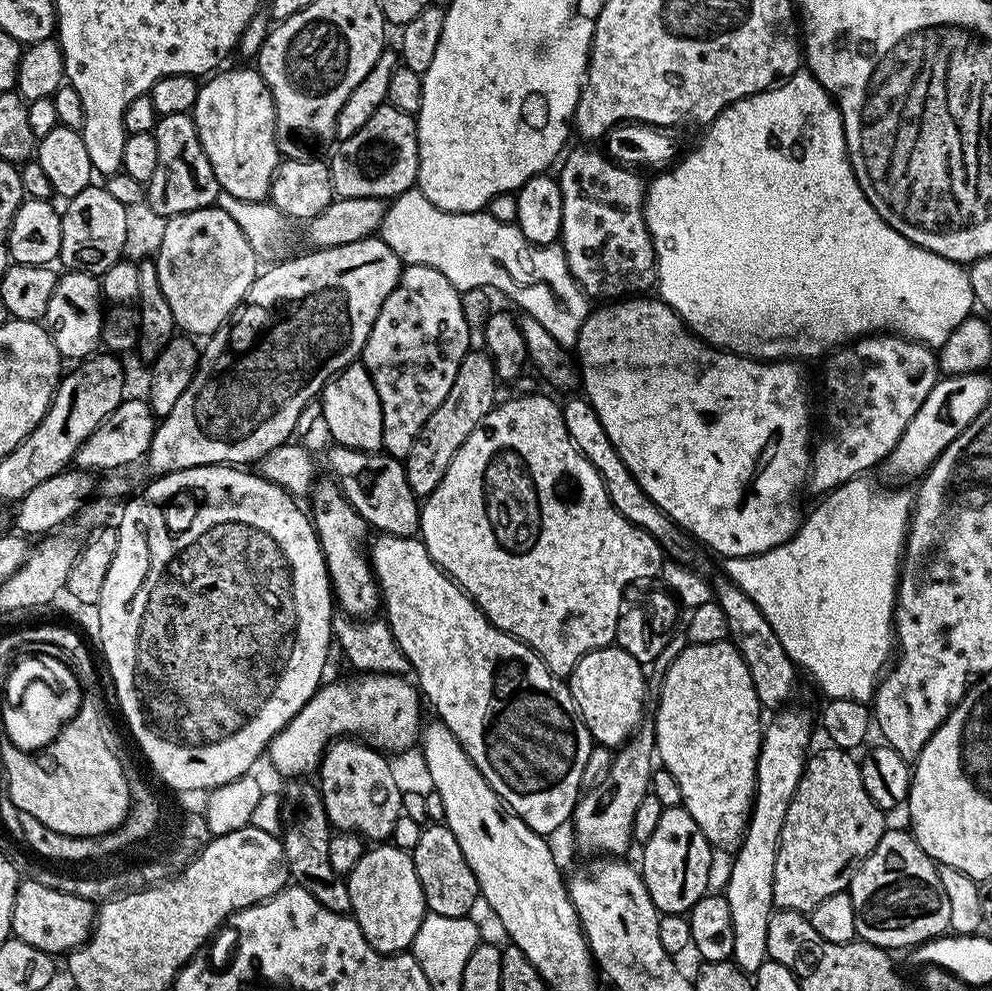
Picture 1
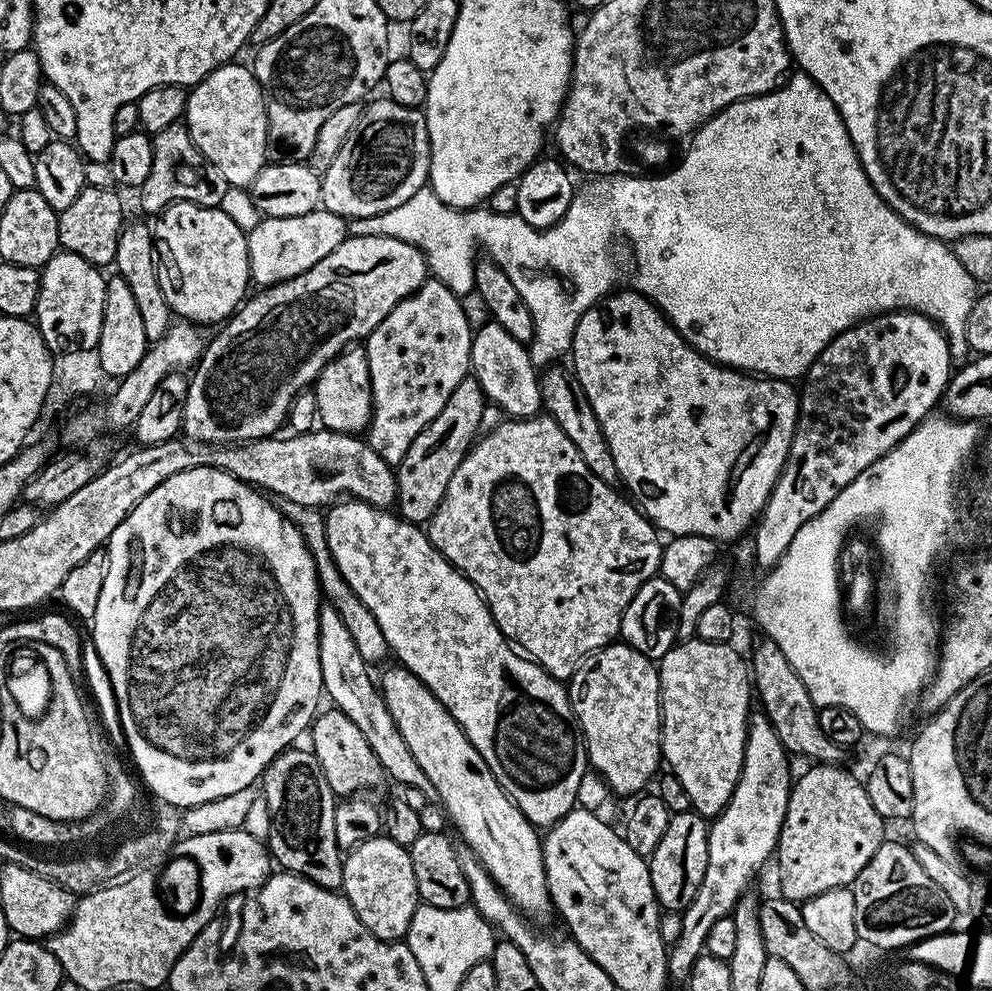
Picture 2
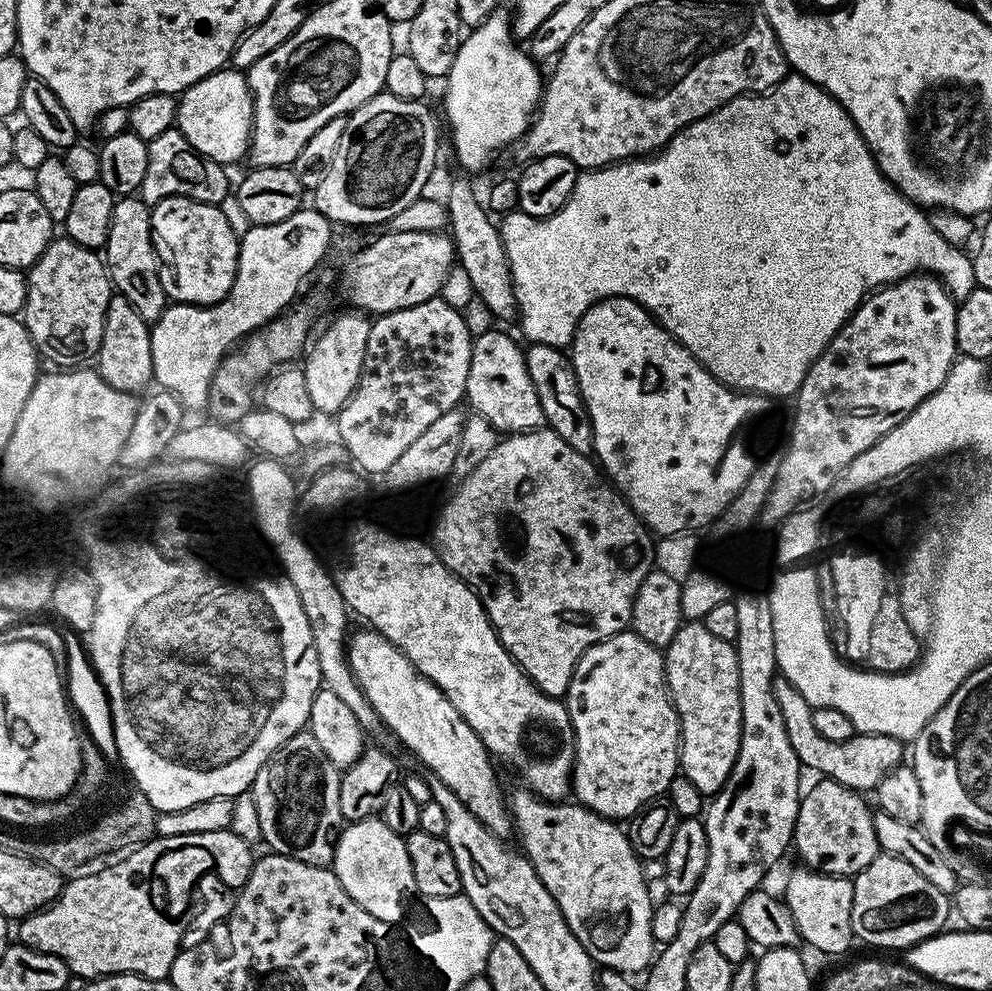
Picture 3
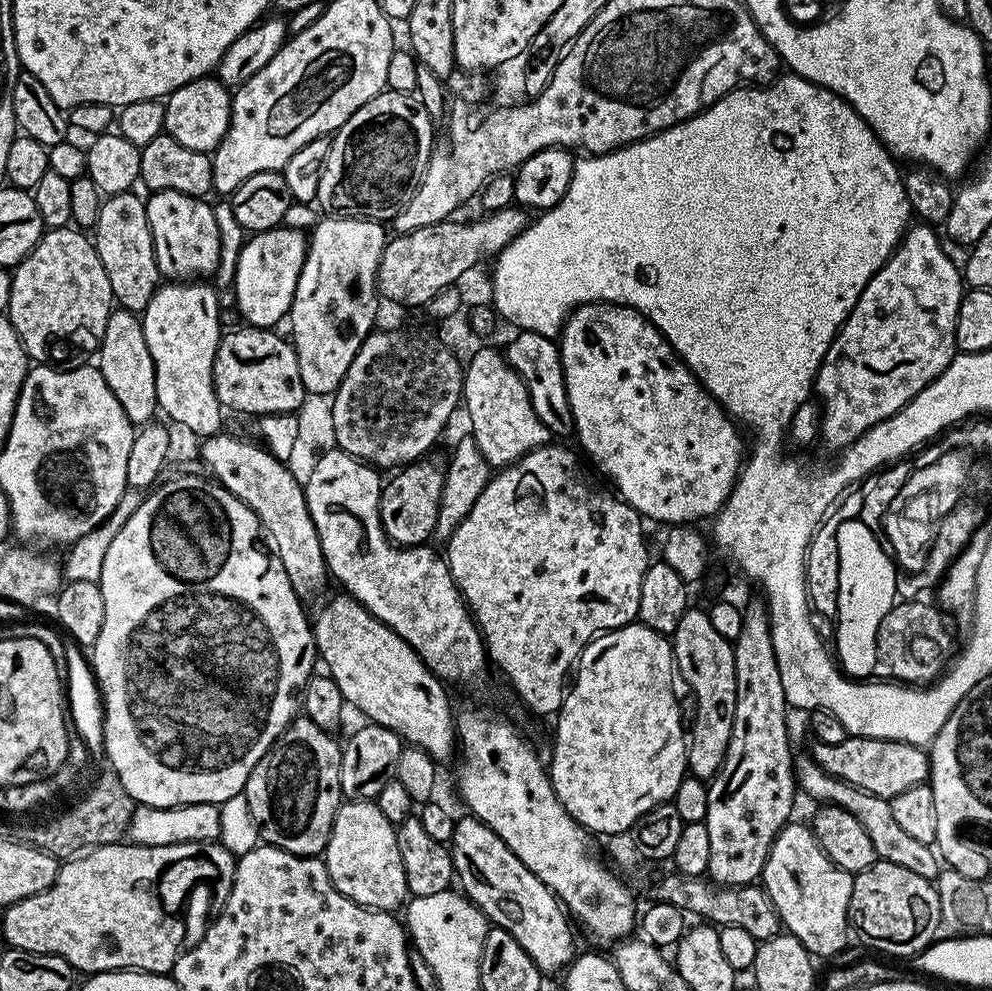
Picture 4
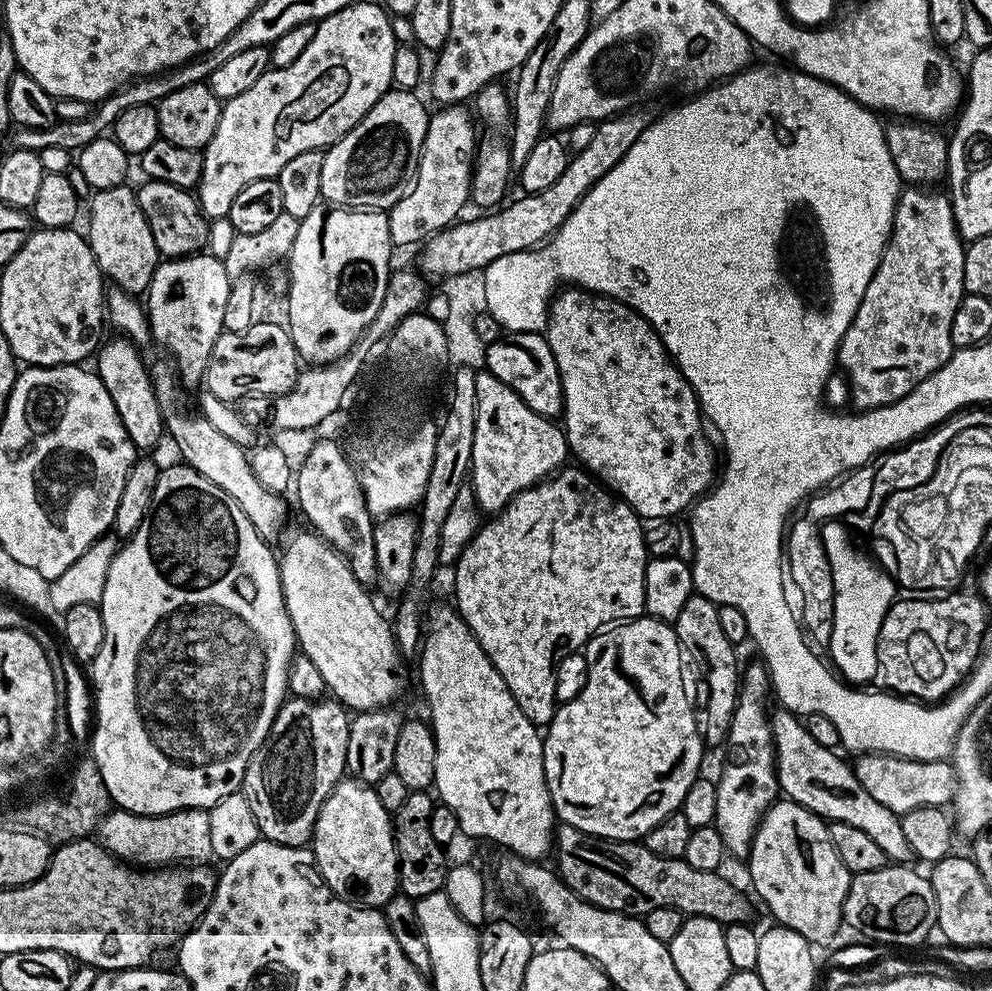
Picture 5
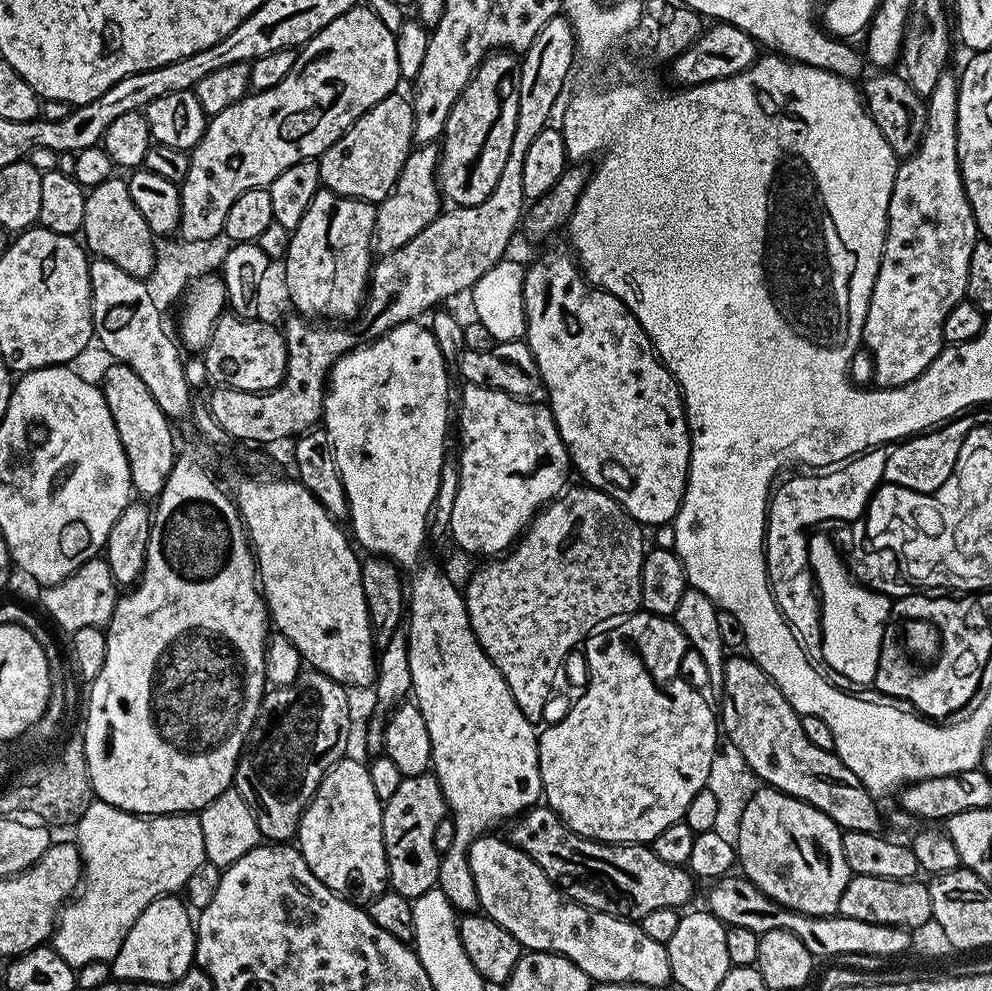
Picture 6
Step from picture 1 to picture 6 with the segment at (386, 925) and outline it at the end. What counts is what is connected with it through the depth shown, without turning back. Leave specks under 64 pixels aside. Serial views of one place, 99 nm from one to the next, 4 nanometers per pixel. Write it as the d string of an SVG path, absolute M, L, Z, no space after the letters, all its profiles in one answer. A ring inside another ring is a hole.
M347 758L337 762L324 775L324 781L306 806L300 819L300 829L295 835L300 852L306 858L306 866L310 866L314 878L353 902L371 902L379 898L389 887L388 863L382 838L383 813L382 801L378 794L374 794L374 785L370 782L368 764L359 764Z

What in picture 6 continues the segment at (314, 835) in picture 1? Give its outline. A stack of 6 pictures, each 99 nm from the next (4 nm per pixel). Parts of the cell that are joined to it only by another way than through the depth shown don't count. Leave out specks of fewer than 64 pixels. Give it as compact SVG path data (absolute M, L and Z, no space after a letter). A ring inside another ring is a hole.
M301 671L300 677L292 684L265 691L264 700L260 704L258 724L268 733L256 745L253 743L240 753L240 761L236 764L234 787L253 812L261 837L268 842L288 842L300 829L302 814L312 801L318 786L324 781L324 775L337 762L345 759L344 752L351 724L347 687L321 672Z

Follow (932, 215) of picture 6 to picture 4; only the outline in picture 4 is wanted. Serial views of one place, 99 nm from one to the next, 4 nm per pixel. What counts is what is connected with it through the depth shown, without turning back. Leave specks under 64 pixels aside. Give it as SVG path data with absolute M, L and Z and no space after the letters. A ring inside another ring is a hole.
M923 222L913 223L911 227L909 227L908 231L904 234L904 239L900 241L900 245L898 245L896 251L893 252L892 257L876 271L870 278L870 282L866 282L866 286L862 290L858 302L850 310L850 314L844 320L843 326L840 327L840 331L837 332L836 337L833 338L832 345L826 350L824 361L821 362L820 368L816 372L814 392L818 397L823 413L819 424L819 435L830 447L836 448L835 450L849 448L862 434L866 434L866 430L870 430L878 422L882 422L886 418L898 414L898 410L905 408L924 387L928 384L933 384L934 381L946 371L949 364L952 363L954 357L957 355L956 319L958 318L960 303L966 291L966 281L958 264L955 264L955 262L944 253L944 248L940 245L940 240L936 237L936 232L937 229L933 227L933 225Z

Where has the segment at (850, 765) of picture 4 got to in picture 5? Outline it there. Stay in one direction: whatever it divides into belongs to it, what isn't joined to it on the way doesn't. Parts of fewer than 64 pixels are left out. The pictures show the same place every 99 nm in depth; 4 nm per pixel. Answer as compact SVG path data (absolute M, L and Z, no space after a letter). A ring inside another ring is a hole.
M866 752L857 755L854 760L856 777L862 782L866 794L871 794L875 800L882 802L886 810L905 816L910 810L919 808L944 808L956 799L956 769L948 760L907 760L905 756L887 756L884 752Z

